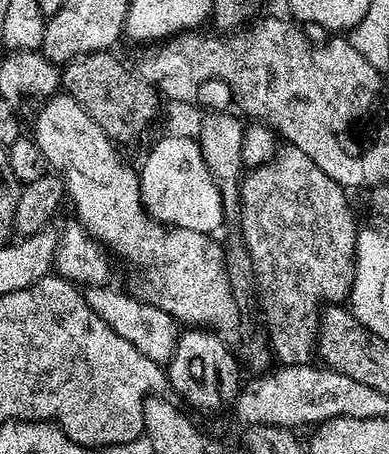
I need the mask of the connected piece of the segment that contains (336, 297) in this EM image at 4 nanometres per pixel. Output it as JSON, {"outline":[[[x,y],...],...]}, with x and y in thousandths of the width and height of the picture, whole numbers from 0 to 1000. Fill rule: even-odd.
{"outline":[[[728,317],[692,355],[681,355],[674,363],[650,366],[625,388],[612,410],[617,465],[612,467],[607,502],[622,511],[617,531],[620,537],[632,542],[643,564],[643,586],[653,599],[650,634],[658,645],[663,637],[663,663],[674,670],[674,694],[684,703],[684,733],[694,740],[694,751],[689,749],[692,767],[712,793],[717,786],[717,797],[725,804],[774,804],[781,791],[794,789],[787,786],[794,778],[805,780],[810,775],[823,676],[887,665],[897,656],[902,632],[910,630],[910,570],[920,553],[925,496],[923,489],[910,489],[910,469],[900,463],[900,443],[889,432],[895,432],[892,419],[869,407],[843,385],[833,385],[833,377],[823,377],[823,368],[812,368],[812,359],[802,359],[802,350],[792,350],[792,341],[781,341],[781,333],[771,333],[758,319],[738,317]]]}

